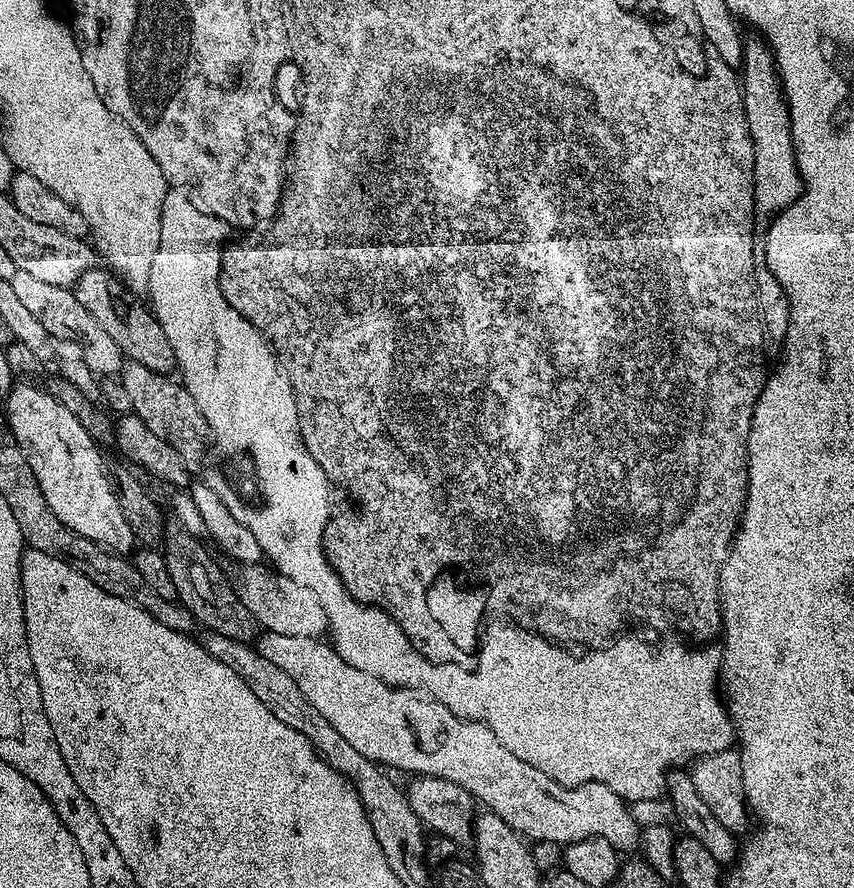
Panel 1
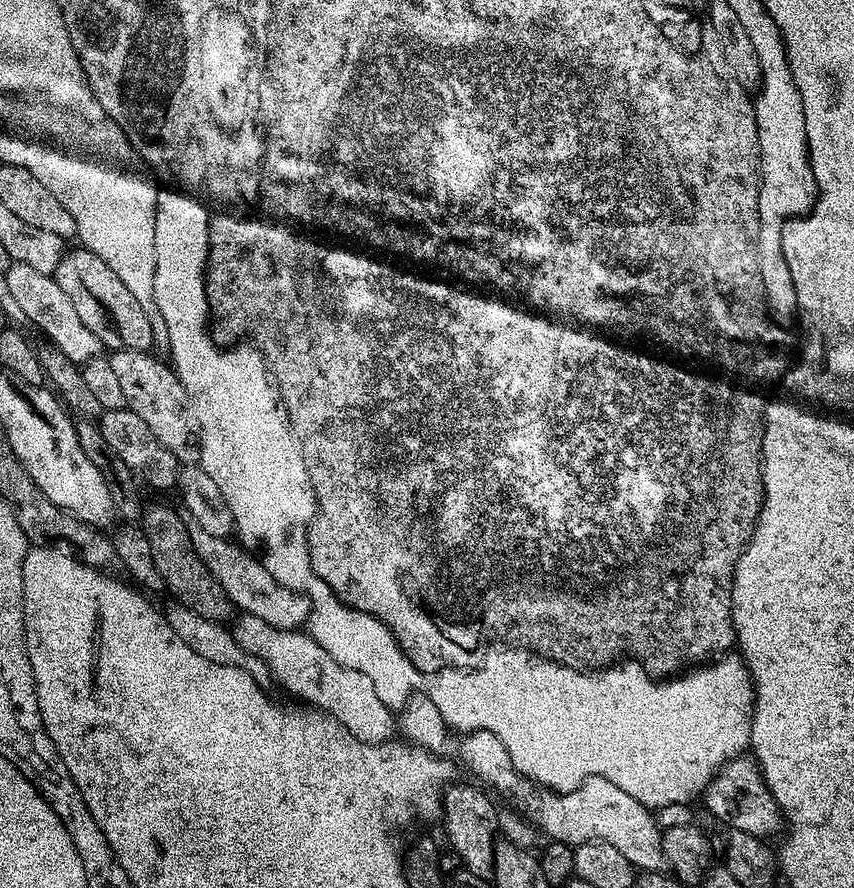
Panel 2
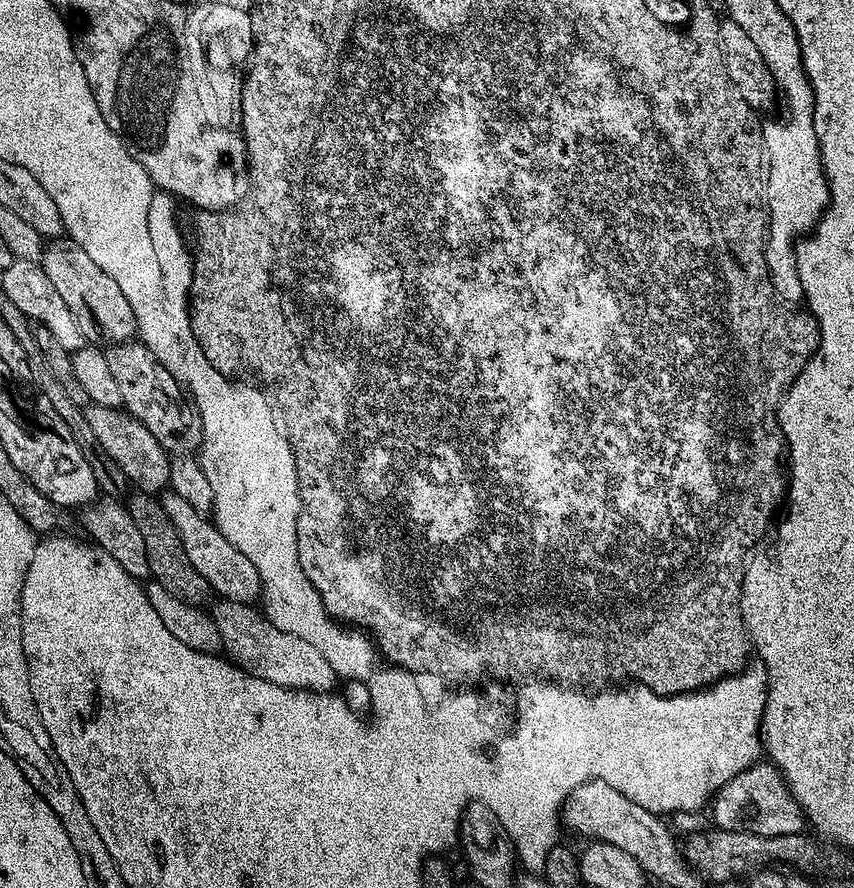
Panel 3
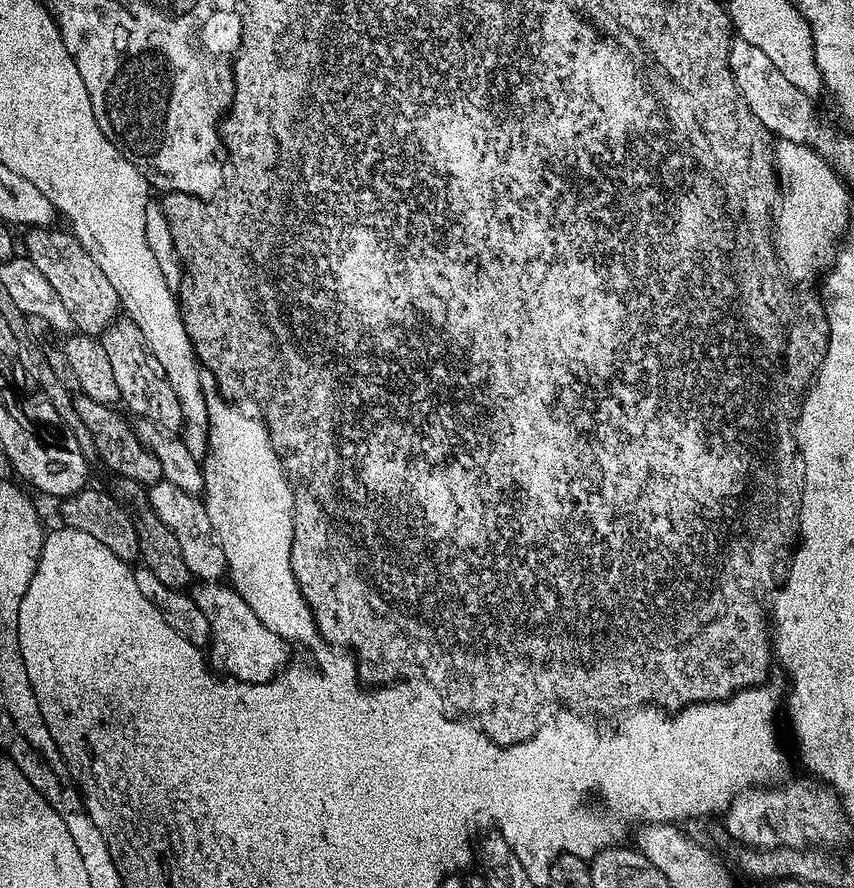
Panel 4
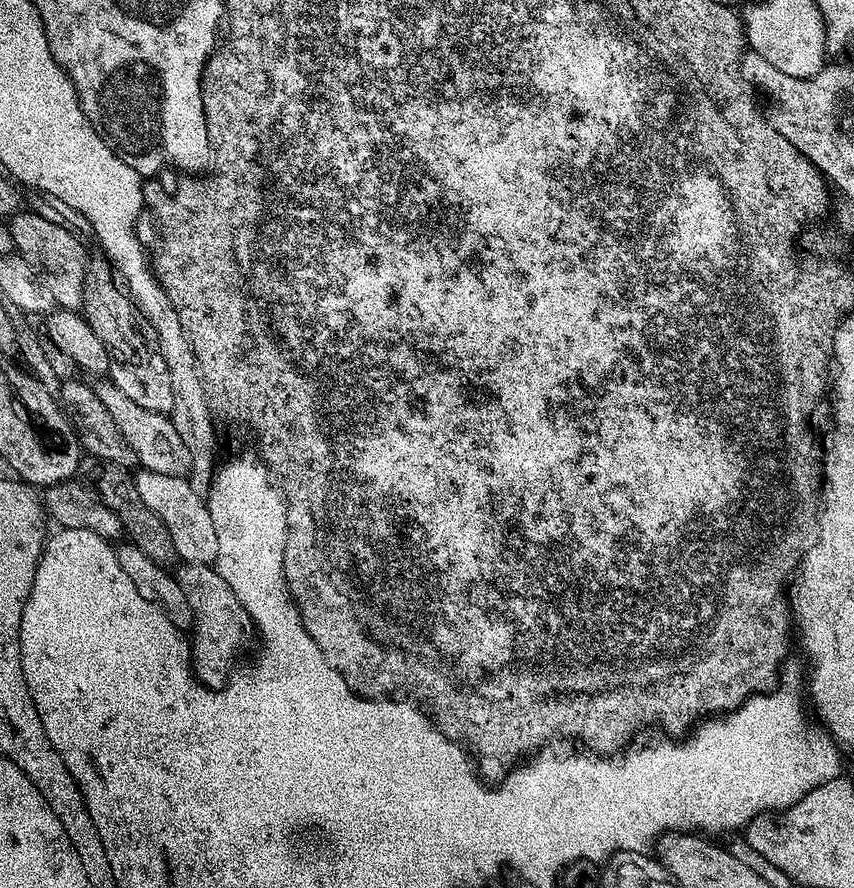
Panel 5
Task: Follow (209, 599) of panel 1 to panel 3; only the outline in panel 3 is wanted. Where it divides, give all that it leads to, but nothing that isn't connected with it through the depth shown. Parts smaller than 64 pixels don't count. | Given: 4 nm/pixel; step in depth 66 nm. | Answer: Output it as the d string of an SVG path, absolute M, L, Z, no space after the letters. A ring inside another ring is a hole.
M136 490L127 497L126 507L138 522L138 531L142 533L142 539L146 542L146 555L150 558L152 571L151 579L170 590L170 594L174 594L174 598L182 602L197 606L207 605L210 589L206 578L202 578L202 574L198 574L198 570L190 566L190 558L186 558L186 550L182 548L182 538L178 538L178 530L174 530L174 522L170 522L163 503L155 495Z

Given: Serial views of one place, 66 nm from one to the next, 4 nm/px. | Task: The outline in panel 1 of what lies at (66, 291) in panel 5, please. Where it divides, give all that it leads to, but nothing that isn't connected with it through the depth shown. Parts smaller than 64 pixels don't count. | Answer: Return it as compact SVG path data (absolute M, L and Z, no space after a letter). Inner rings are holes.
M93 270L87 273L83 280L74 285L78 302L82 302L82 306L90 310L94 322L98 322L98 326L102 326L102 330L106 330L106 334L110 334L114 342L118 342L121 352L131 363L147 366L155 372L171 373L177 367L177 363L174 350L170 346L170 338L166 338L166 330L162 330L151 311L145 305L143 308L132 297L135 295L111 271L100 271Z

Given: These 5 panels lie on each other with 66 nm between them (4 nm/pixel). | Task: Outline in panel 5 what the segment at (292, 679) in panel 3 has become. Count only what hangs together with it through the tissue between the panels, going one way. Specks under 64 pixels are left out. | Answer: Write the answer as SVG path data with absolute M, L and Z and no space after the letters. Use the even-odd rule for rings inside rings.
M184 564L175 578L182 586L182 594L186 594L186 602L190 602L190 610L194 617L194 631L190 636L192 649L192 670L197 678L208 688L223 689L234 675L232 667L236 659L244 652L248 639L253 639L254 625L248 612L238 602L229 577L216 572L215 567L206 564Z

